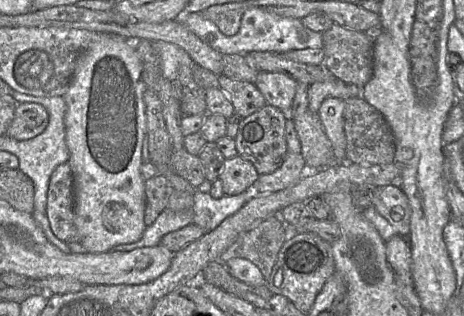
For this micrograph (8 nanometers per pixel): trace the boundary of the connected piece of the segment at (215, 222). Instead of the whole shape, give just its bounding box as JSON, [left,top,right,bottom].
[193,183,260,233]

